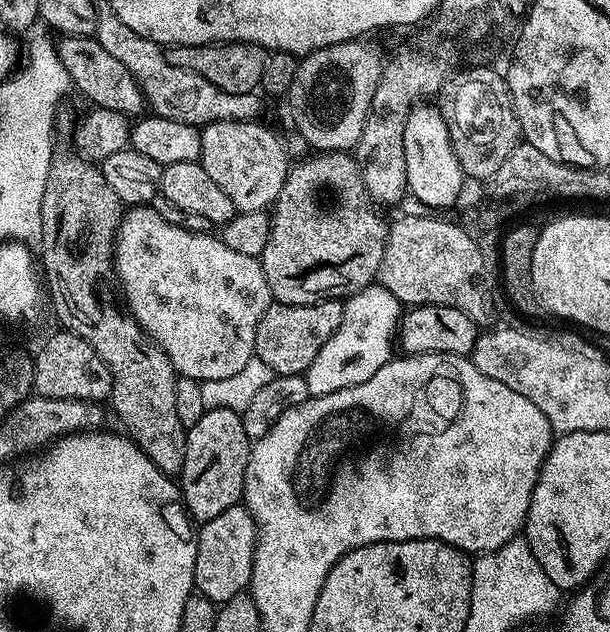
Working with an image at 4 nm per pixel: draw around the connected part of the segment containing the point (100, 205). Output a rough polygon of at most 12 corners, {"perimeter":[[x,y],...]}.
{"perimeter":[[53,158],[42,271],[59,326],[112,374],[123,430],[184,470],[178,378],[118,290],[122,204]]}

